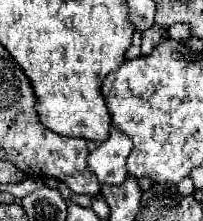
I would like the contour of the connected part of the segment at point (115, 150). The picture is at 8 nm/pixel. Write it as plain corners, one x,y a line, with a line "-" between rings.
112,127
112,135
88,153
88,169
98,177
102,185
122,185
128,177
126,159
132,151
132,139
120,129

